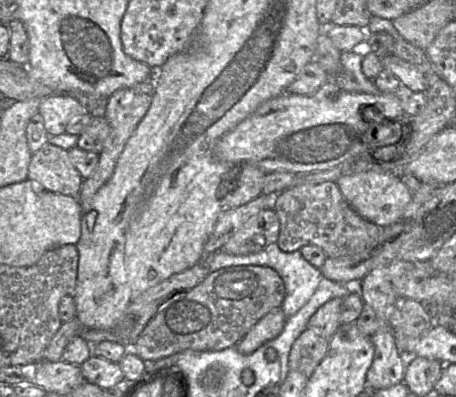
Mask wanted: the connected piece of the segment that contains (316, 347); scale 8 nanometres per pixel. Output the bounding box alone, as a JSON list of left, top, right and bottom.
[288,328,329,378]

